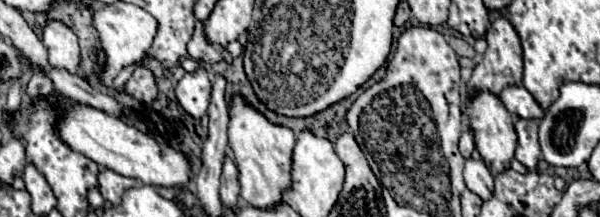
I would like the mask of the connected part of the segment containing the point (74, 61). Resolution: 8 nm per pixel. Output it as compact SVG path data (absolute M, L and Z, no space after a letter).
M47 20L43 26L43 44L53 66L65 68L71 74L81 74L81 52L73 30L61 20Z

